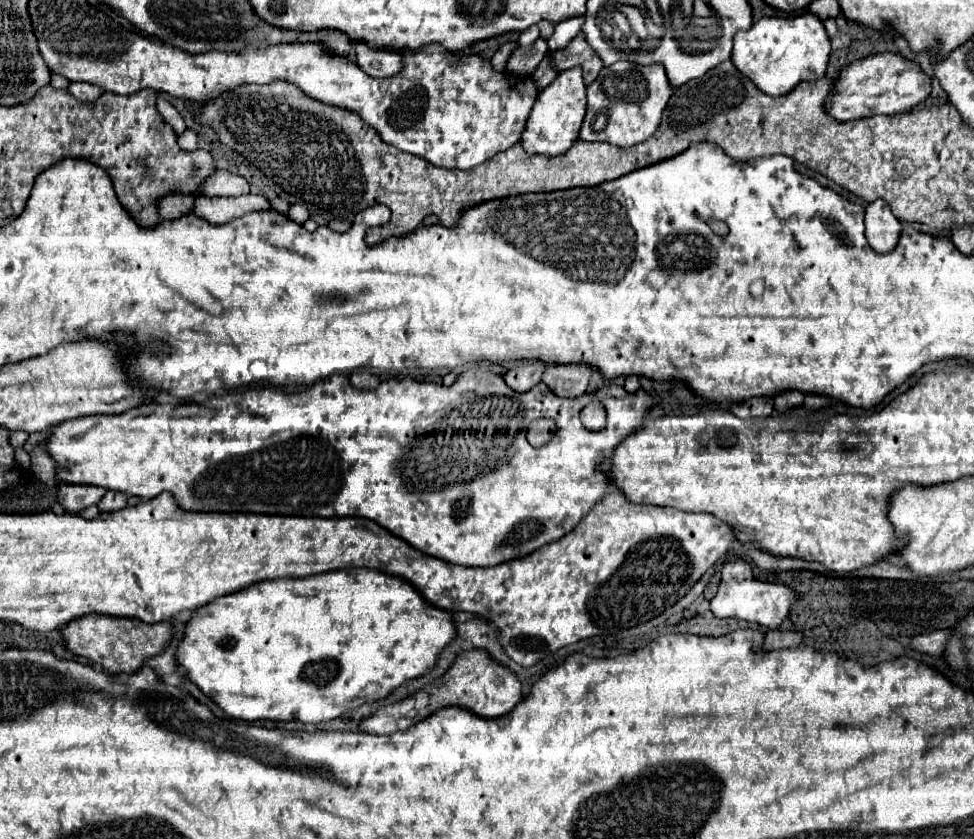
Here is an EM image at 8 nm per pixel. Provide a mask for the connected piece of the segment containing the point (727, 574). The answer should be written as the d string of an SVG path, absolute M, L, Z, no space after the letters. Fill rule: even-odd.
M735 559L725 563L721 571L721 587L717 595L711 599L711 611L719 619L745 619L751 623L759 623L767 629L779 629L780 625L789 617L793 603L797 603L797 591L785 583L765 583L753 577L749 571L749 563L743 559Z

